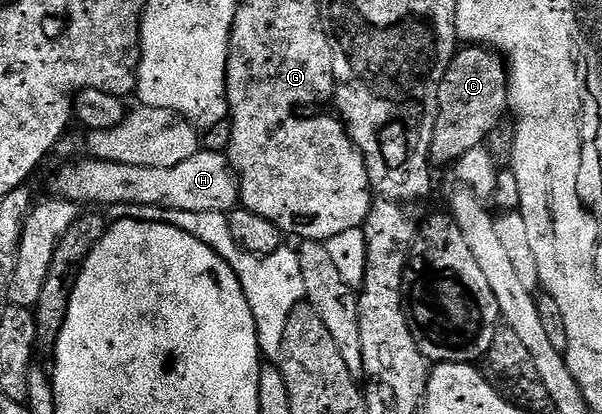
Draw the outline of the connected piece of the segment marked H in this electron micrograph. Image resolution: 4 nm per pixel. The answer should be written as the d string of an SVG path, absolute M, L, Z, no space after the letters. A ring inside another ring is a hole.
M199 150L188 158L188 162L180 162L180 166L128 166L107 160L85 158L79 164L67 163L58 172L54 180L54 188L63 200L71 200L73 204L135 204L136 206L156 206L157 208L171 208L192 214L208 214L209 212L225 212L227 214L239 207L238 178L230 168L229 159L218 152Z

